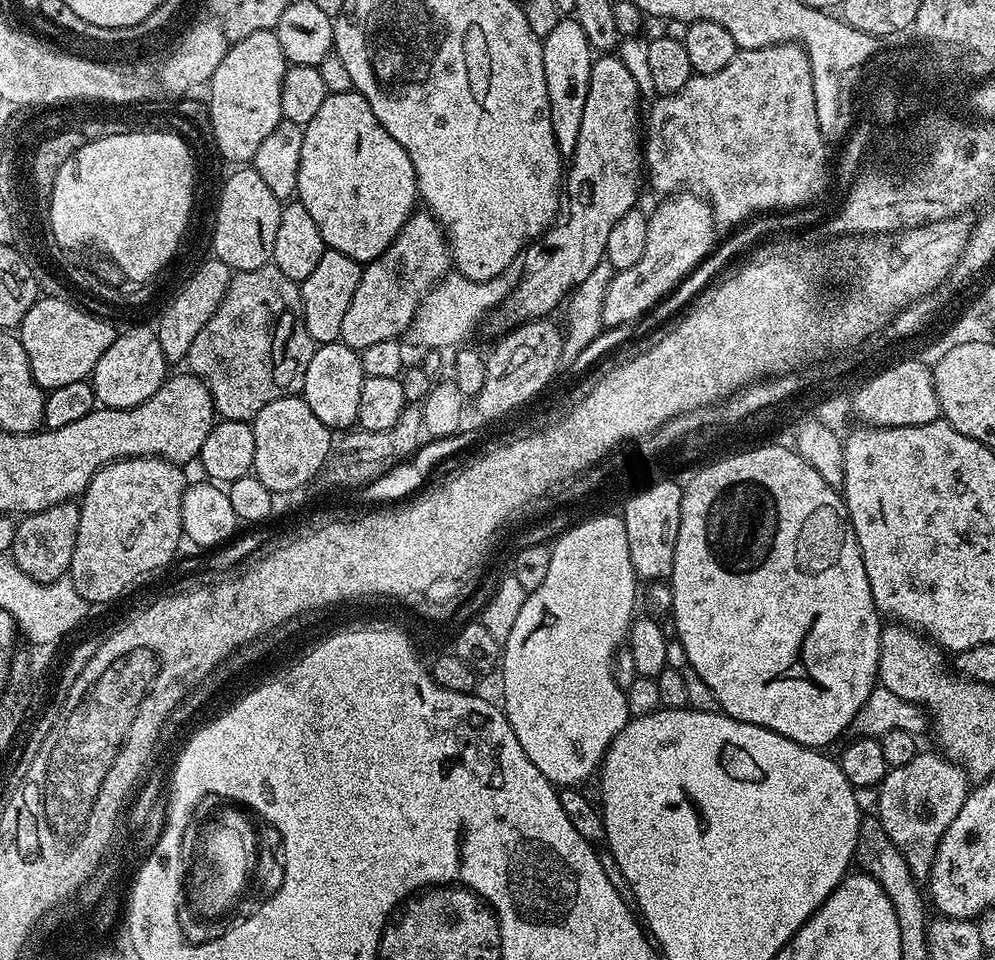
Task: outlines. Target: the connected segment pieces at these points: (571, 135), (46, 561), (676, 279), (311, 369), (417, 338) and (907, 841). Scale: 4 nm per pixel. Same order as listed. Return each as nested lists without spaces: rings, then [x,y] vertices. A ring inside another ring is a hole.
[[[562,18],[546,37],[543,37],[544,69],[546,70],[546,90],[550,98],[550,122],[554,126],[554,138],[561,157],[571,158],[578,146],[578,132],[582,130],[582,114],[586,110],[586,94],[590,93],[591,68],[594,51],[587,42],[582,26],[575,18]]]
[[[76,502],[55,504],[41,512],[30,512],[16,528],[12,536],[12,561],[18,565],[31,580],[48,584],[59,580],[72,567],[74,546],[78,538],[80,505]]]
[[[687,190],[681,191],[671,198],[661,199],[648,217],[646,254],[642,254],[642,258],[634,266],[616,272],[609,288],[606,290],[605,305],[602,306],[604,324],[608,328],[616,328],[620,325],[628,326],[632,324],[631,320],[638,319],[639,321],[648,315],[664,297],[670,295],[709,256],[718,240],[716,232],[718,233],[718,225],[712,215],[712,206],[707,199]]]
[[[337,342],[319,345],[306,370],[302,389],[304,401],[308,403],[310,410],[314,410],[318,422],[322,422],[326,427],[333,430],[351,429],[356,424],[358,397],[362,394],[364,377],[359,355],[347,344]]]
[[[449,274],[435,284],[428,291],[424,301],[420,303],[420,309],[412,319],[406,333],[409,345],[417,344],[420,350],[439,349],[447,350],[451,344],[459,345],[463,336],[472,332],[472,327],[491,310],[492,307],[503,305],[510,291],[504,276],[495,276],[492,280],[468,280],[459,274]]]
[[[917,751],[906,766],[889,769],[878,786],[876,818],[889,838],[887,841],[901,853],[913,880],[917,882],[931,877],[940,839],[970,796],[969,773],[955,759],[936,752]]]

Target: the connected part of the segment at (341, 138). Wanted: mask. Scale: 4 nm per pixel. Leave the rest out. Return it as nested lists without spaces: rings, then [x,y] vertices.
[[[355,90],[328,93],[318,114],[314,114],[303,129],[302,162],[298,162],[296,187],[298,202],[310,210],[310,218],[314,218],[325,245],[331,251],[346,254],[362,266],[367,266],[389,248],[417,207],[418,189],[410,154],[406,154],[406,150],[390,138],[382,122],[374,118],[370,102],[366,102],[366,98]]]

